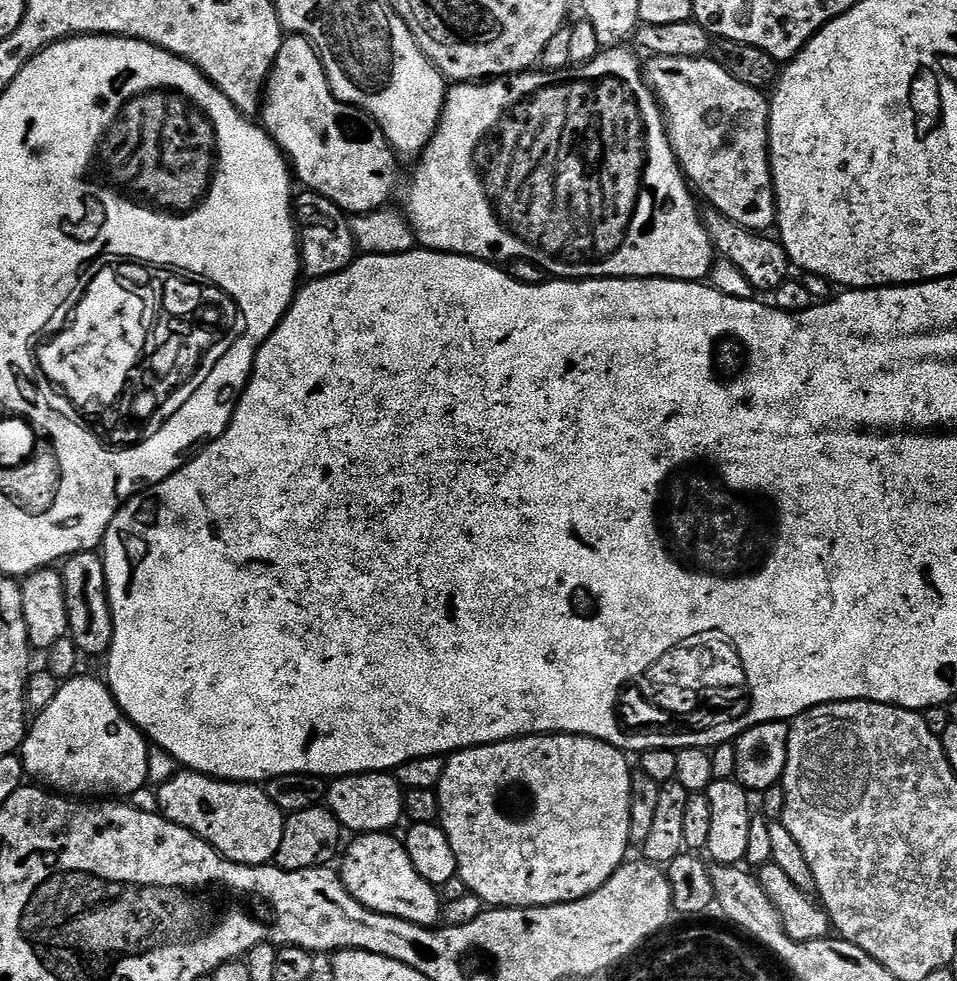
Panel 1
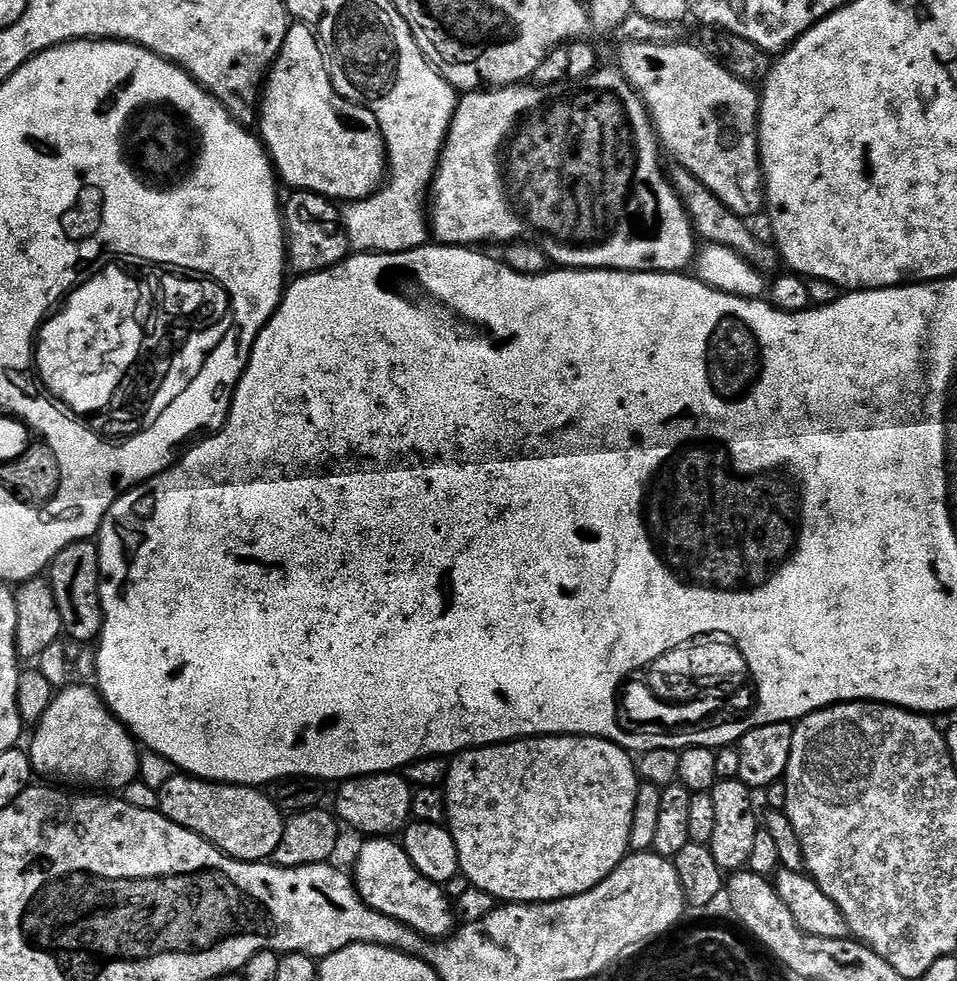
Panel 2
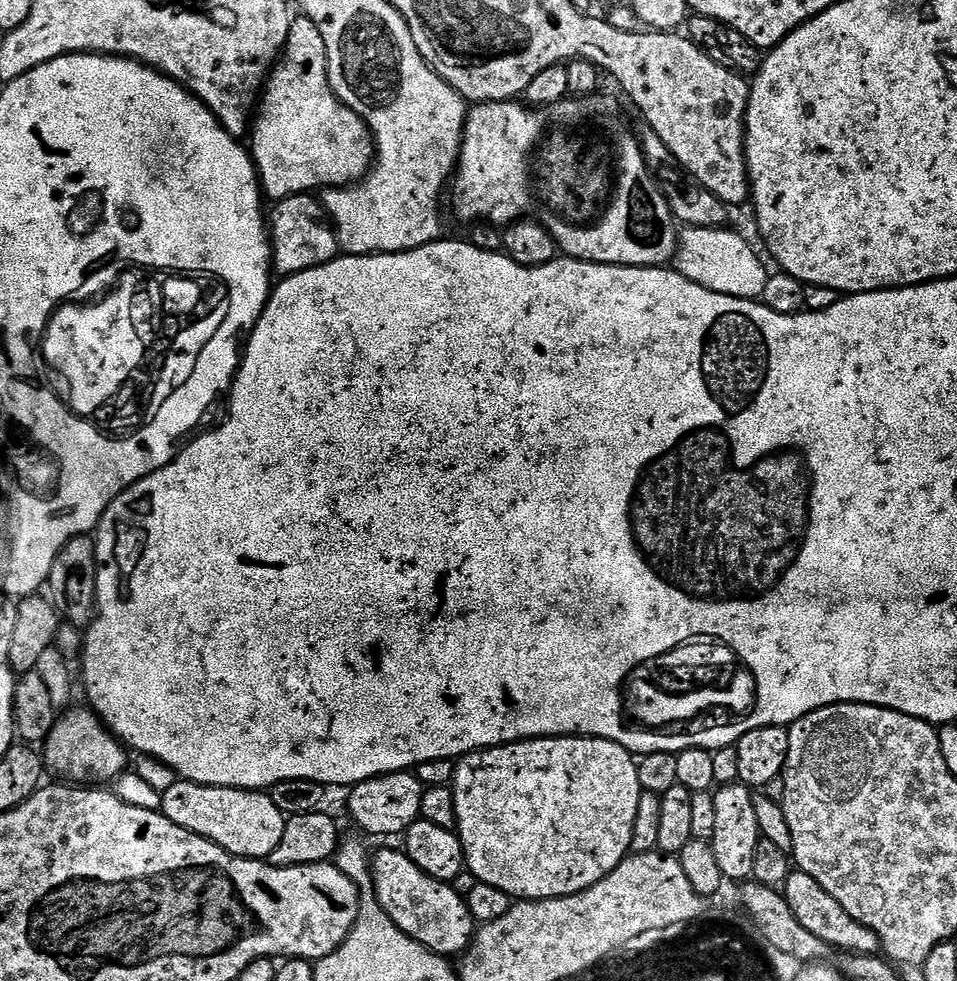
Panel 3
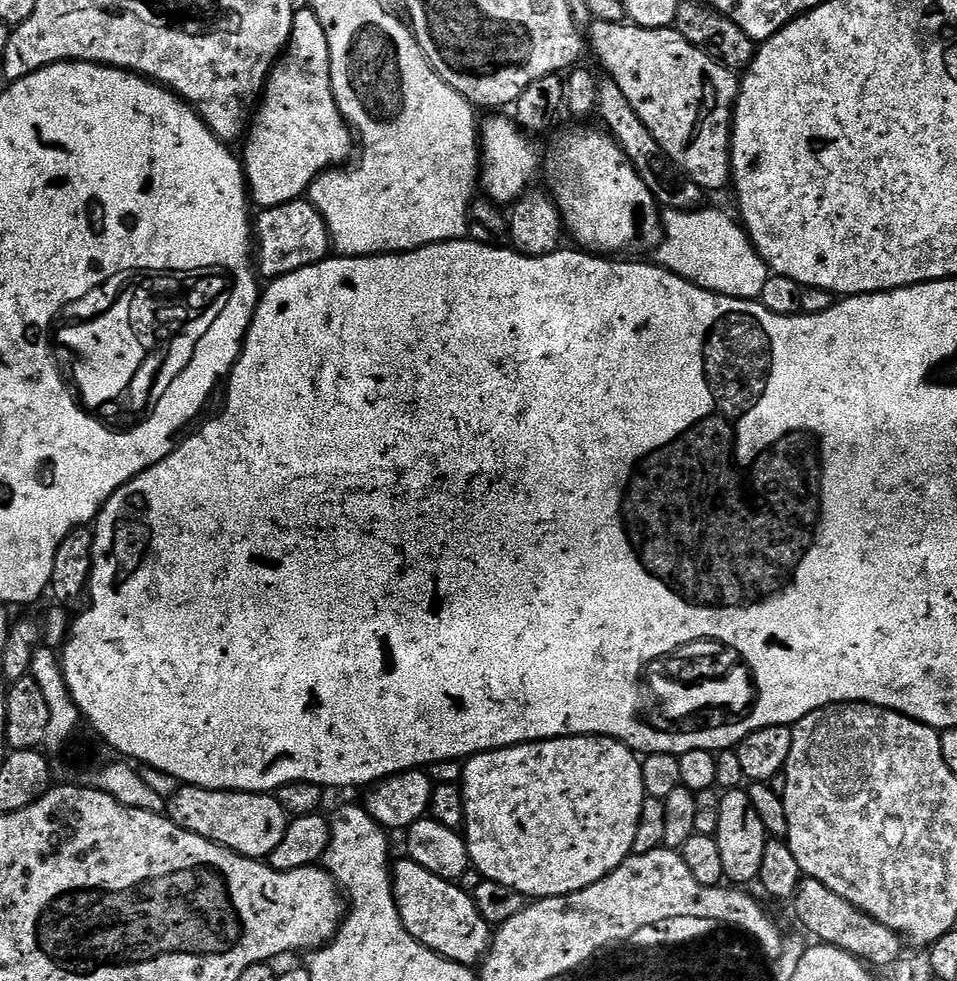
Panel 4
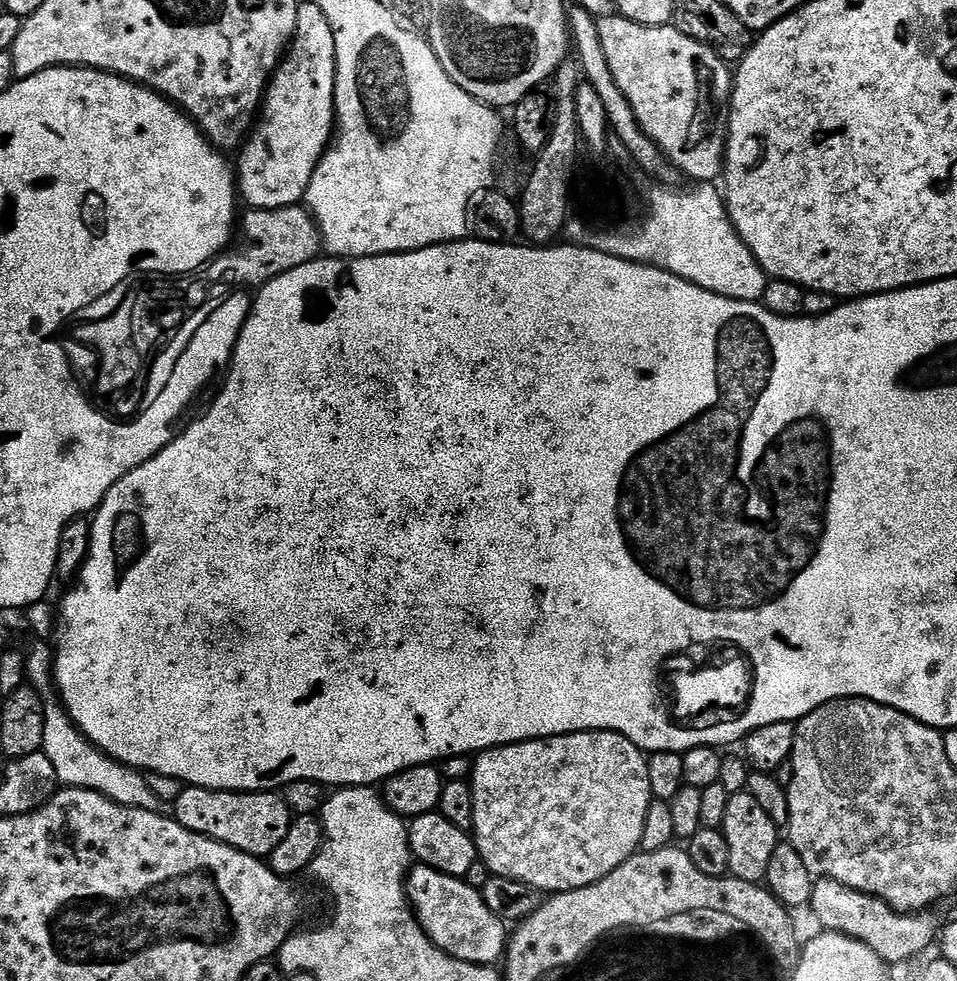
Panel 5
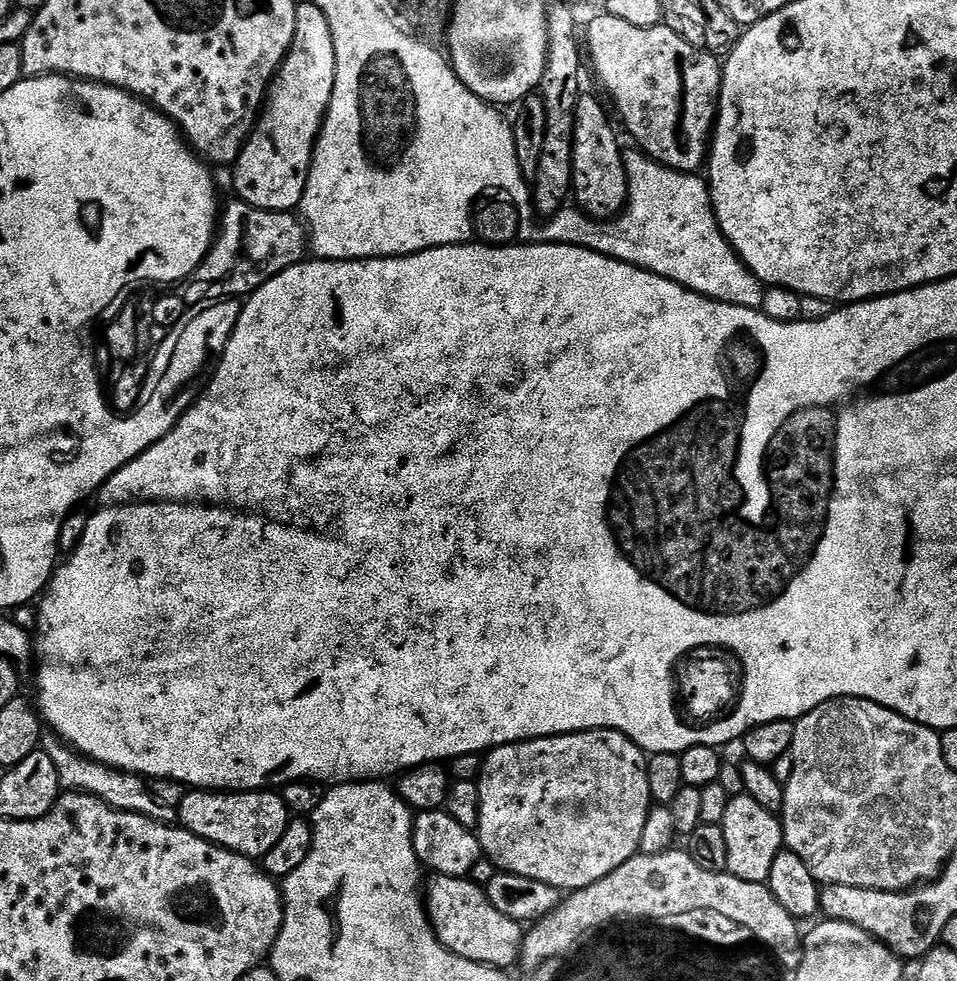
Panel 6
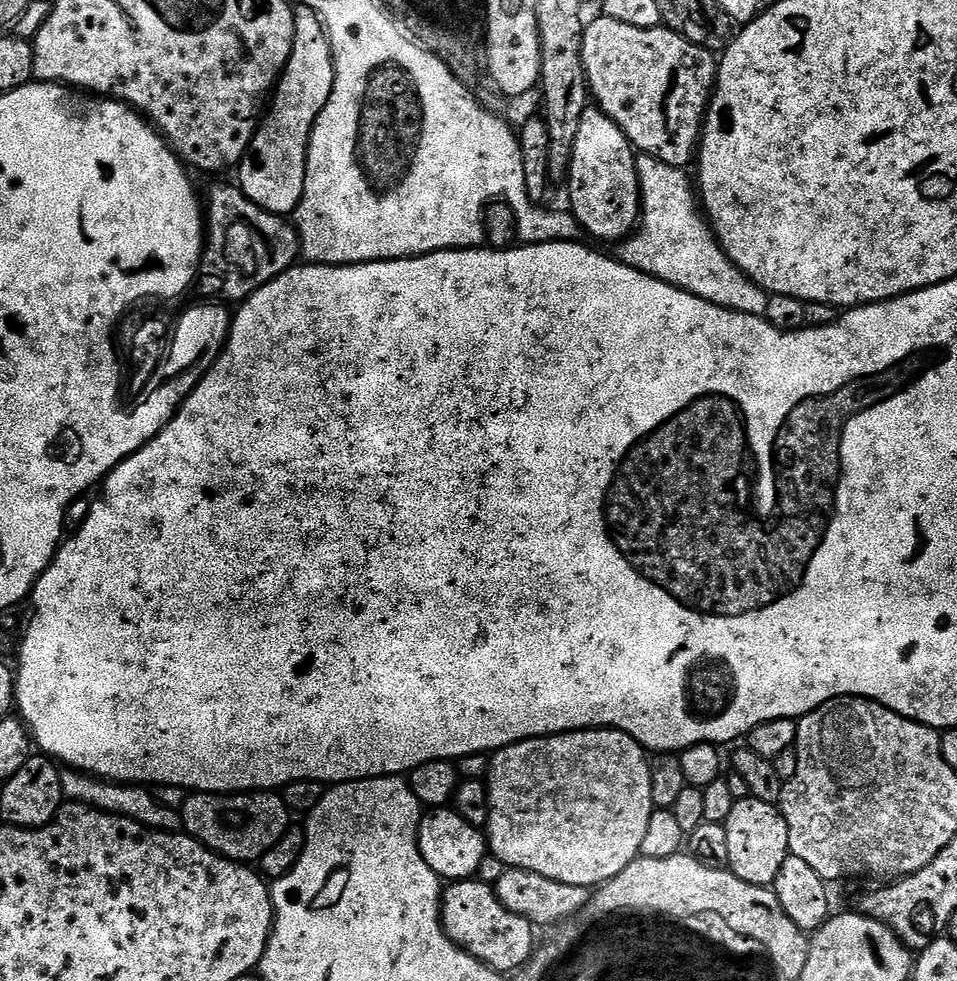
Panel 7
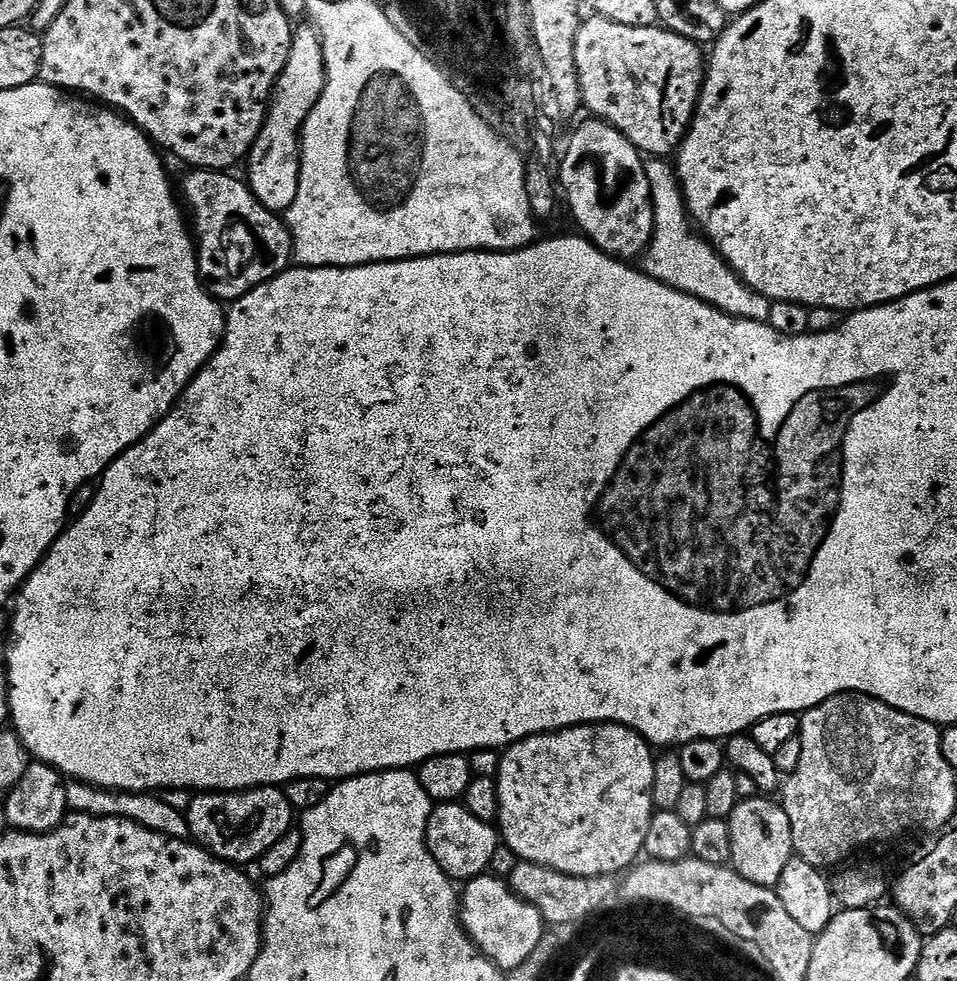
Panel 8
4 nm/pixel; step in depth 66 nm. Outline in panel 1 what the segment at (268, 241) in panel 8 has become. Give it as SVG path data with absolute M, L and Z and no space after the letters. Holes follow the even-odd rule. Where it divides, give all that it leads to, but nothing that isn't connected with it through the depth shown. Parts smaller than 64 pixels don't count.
M307 190L301 193L294 200L294 216L298 221L300 266L303 275L320 280L324 276L346 270L358 256L351 219L337 204L330 202L330 198Z

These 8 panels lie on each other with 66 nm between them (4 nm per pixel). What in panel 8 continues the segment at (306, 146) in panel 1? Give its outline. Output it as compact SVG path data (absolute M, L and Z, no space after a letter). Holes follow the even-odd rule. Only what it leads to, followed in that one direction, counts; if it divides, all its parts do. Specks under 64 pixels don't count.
M311 23L297 27L292 34L290 54L286 58L286 66L276 79L276 86L268 106L268 114L264 125L248 152L248 176L246 183L252 193L270 211L277 214L287 213L294 202L294 194L298 194L298 178L300 177L300 133L304 131L306 118L310 118L310 110L322 96L326 86L326 62L322 54L320 34Z

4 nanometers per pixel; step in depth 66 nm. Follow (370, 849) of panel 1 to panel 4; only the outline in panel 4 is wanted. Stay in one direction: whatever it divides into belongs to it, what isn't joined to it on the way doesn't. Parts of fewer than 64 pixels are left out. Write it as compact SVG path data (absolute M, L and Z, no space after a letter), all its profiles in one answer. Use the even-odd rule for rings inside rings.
M401 858L397 864L395 861L391 873L398 914L410 935L450 962L479 965L492 944L494 928L482 914L478 914L471 892L462 890L459 883L438 878L438 874L430 874L430 870L422 870L418 862L407 858Z

